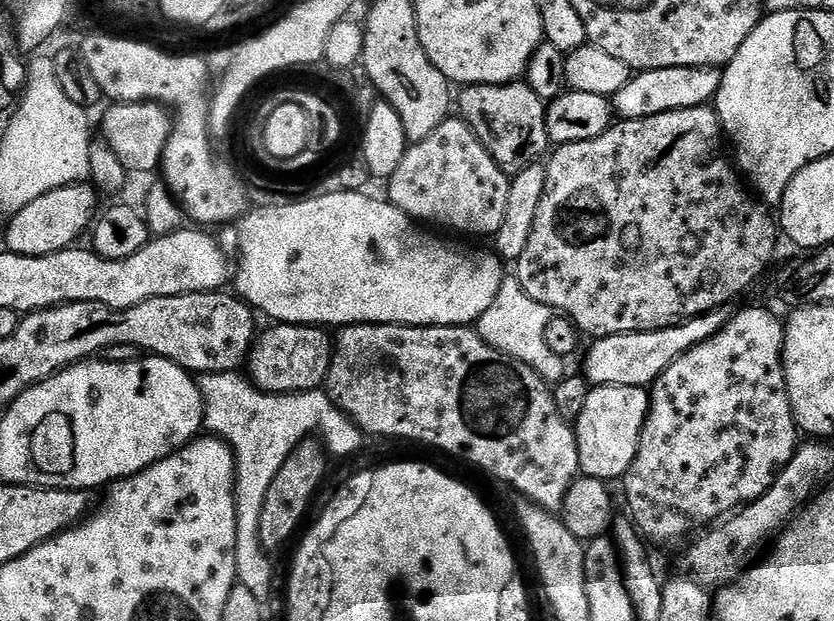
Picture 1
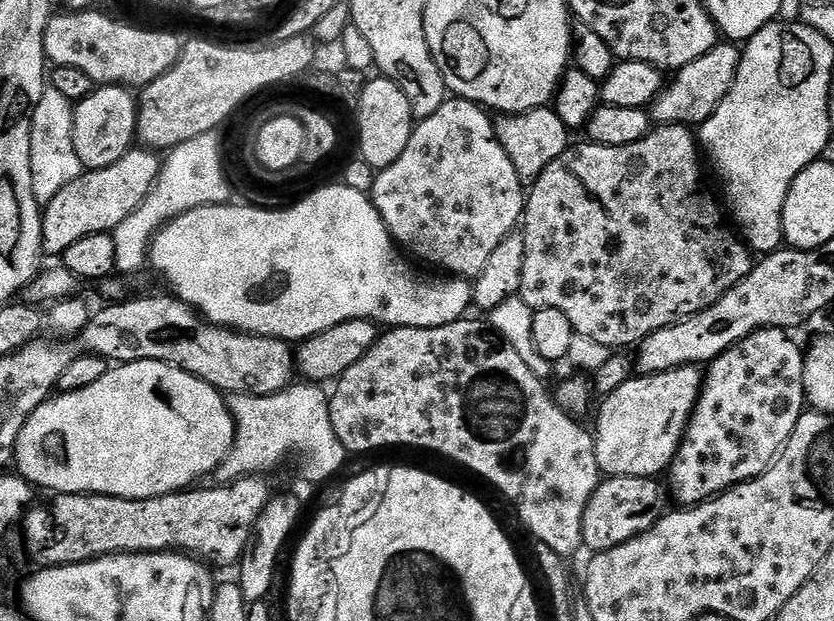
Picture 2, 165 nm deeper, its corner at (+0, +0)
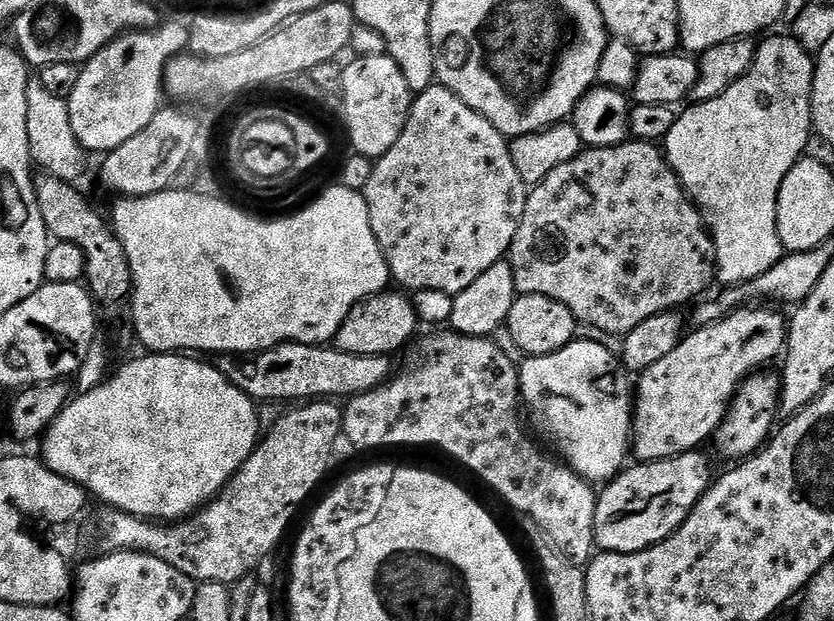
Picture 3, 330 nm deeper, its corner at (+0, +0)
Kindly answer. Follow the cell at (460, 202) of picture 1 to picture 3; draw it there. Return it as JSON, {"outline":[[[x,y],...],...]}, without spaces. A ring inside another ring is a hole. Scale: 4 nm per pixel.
{"outline":[[[433,82],[425,92],[415,93],[412,109],[406,118],[406,126],[402,134],[398,134],[398,142],[394,142],[394,146],[390,146],[390,150],[386,150],[386,154],[375,161],[370,182],[366,183],[362,195],[370,214],[370,226],[374,230],[374,238],[382,250],[384,261],[388,264],[391,279],[395,283],[397,280],[401,284],[397,284],[401,289],[412,294],[444,292],[453,297],[466,290],[466,286],[470,286],[470,282],[475,282],[483,272],[490,270],[490,266],[507,257],[512,249],[514,234],[518,234],[518,222],[522,222],[529,191],[529,185],[524,184],[518,174],[518,166],[514,166],[512,150],[506,137],[486,118],[482,118],[478,110],[466,106],[466,102],[462,102],[462,98],[455,96],[449,88],[439,82]]]}

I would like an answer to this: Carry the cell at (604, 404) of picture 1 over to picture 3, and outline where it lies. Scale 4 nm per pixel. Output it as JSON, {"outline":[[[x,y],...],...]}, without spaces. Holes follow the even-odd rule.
{"outline":[[[745,306],[729,312],[718,322],[689,331],[671,354],[662,362],[639,373],[634,388],[634,411],[632,414],[632,447],[635,459],[640,462],[665,460],[678,454],[697,451],[703,440],[711,441],[724,415],[746,377],[757,370],[769,367],[771,360],[779,361],[788,343],[786,316],[775,312],[772,306]]]}

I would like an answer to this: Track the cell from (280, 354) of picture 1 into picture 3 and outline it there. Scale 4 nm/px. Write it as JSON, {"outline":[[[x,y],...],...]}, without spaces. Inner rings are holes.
{"outline":[[[385,290],[377,296],[368,296],[354,305],[346,322],[342,322],[338,330],[334,341],[335,347],[341,348],[346,354],[392,356],[399,348],[406,347],[408,343],[411,345],[416,327],[421,327],[422,324],[420,315],[416,312],[415,303],[403,291],[392,291]]]}

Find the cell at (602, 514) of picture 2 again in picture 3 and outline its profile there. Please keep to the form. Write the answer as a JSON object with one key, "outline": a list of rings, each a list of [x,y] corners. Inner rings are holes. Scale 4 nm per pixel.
{"outline":[[[704,450],[633,465],[633,468],[625,467],[599,489],[594,534],[600,552],[617,552],[625,556],[670,538],[670,534],[674,534],[674,530],[678,530],[678,526],[690,518],[694,506],[698,506],[714,479],[712,460]]]}

